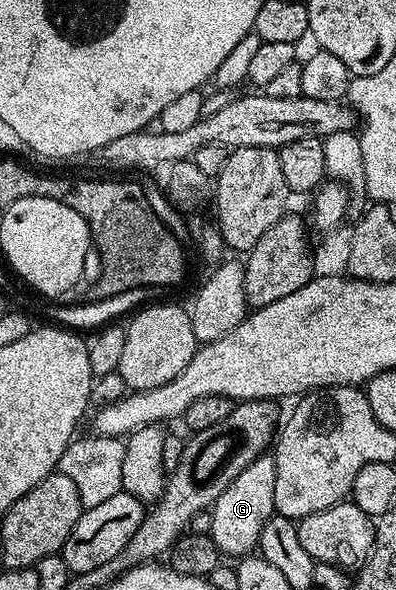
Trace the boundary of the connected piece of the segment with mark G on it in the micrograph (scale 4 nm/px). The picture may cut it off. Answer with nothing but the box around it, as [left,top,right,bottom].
[209,454,277,557]

